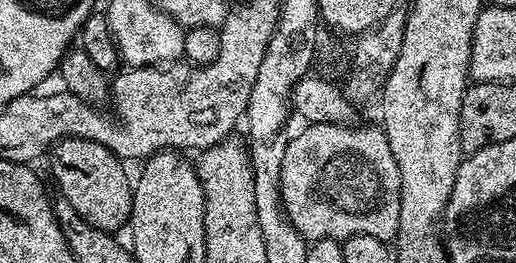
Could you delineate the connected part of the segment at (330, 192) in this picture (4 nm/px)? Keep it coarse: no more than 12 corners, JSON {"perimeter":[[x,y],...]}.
{"perimeter":[[306,124],[278,182],[307,242],[398,235],[381,127]]}

